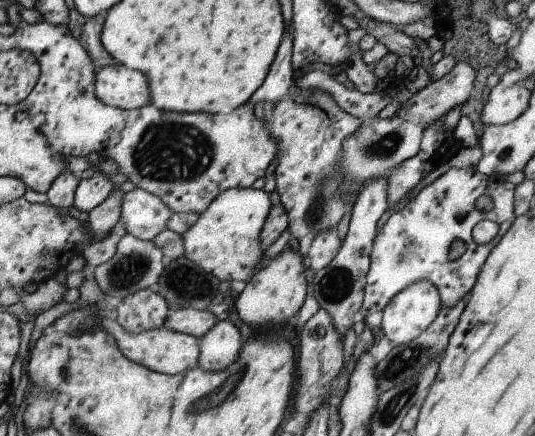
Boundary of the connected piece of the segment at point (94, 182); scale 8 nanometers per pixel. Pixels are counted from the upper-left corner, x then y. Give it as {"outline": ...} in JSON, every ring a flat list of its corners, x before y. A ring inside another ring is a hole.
{"outline":[[95,172,90,178,80,178,73,194,73,207,88,212,100,204,113,190,108,176]]}

